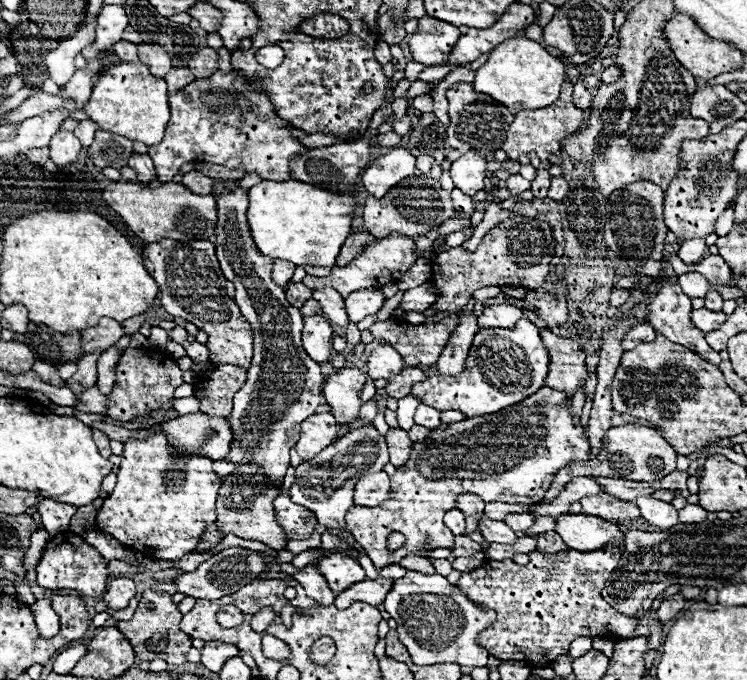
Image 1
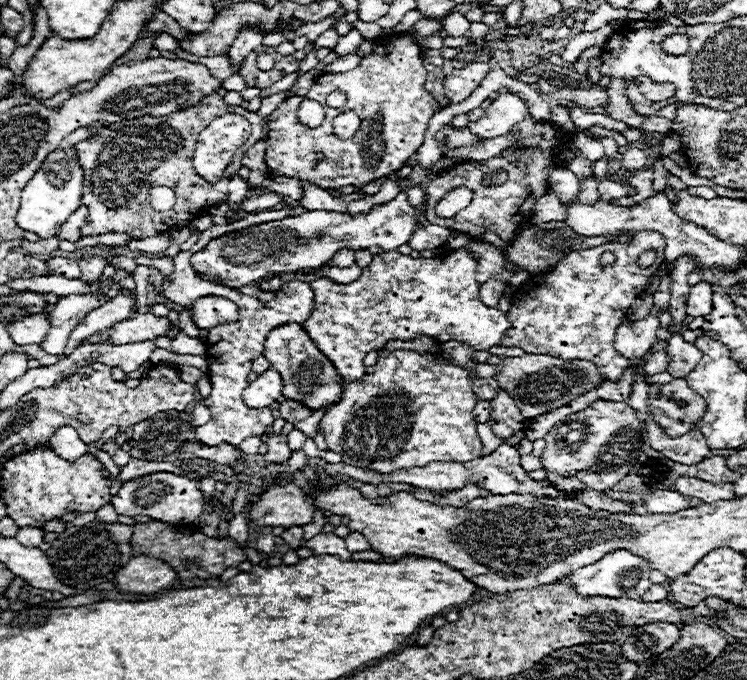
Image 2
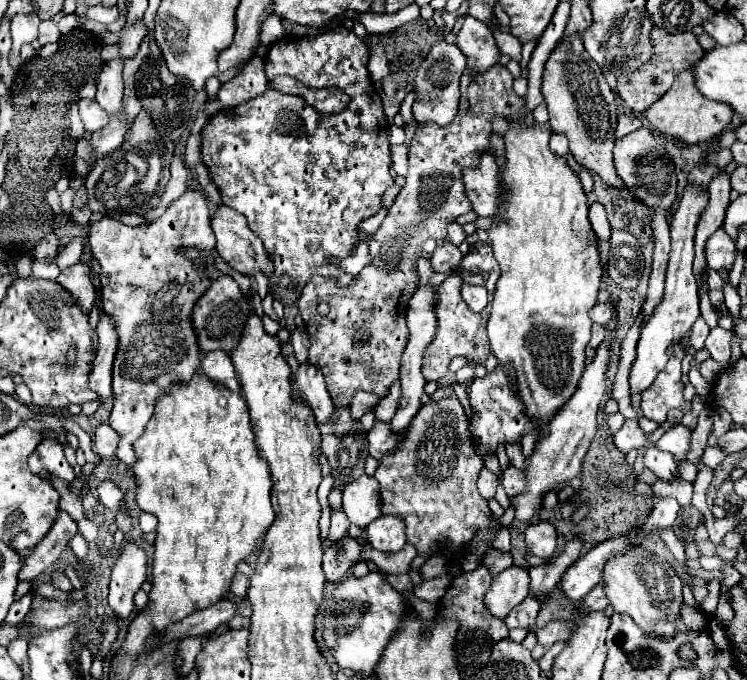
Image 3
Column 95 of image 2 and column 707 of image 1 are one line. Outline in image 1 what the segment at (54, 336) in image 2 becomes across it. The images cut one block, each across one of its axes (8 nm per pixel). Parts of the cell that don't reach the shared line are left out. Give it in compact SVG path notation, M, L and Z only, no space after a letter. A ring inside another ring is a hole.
M710 290L704 300L706 300L706 308L708 310L712 310L712 312L720 312L722 310L722 302L724 300L722 300L722 296L716 290Z

